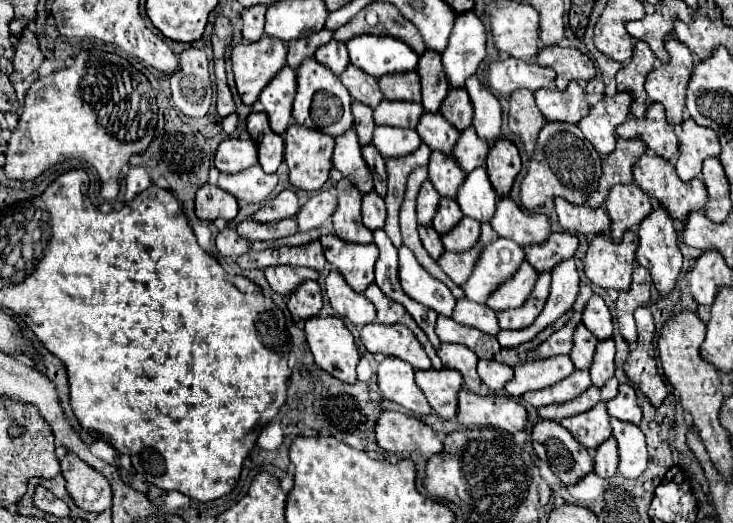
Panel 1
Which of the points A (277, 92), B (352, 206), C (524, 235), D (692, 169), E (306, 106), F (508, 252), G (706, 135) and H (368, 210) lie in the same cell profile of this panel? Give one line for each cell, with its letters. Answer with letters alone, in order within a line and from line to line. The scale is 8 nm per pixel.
A
B
C
D G
E
F
H

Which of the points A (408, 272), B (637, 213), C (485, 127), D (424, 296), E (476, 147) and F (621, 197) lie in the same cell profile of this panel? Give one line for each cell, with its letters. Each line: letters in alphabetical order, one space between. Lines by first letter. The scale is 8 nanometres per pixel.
A D
B F
C
E

